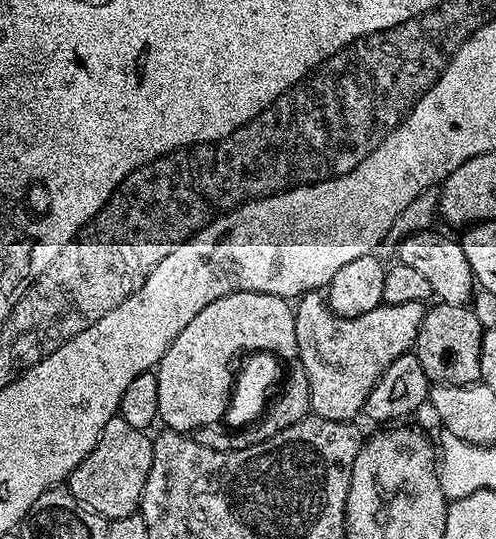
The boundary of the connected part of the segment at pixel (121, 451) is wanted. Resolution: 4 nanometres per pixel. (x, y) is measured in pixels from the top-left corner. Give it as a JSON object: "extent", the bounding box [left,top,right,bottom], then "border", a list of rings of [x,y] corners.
{"extent":[70,416,154,521],"border":[[[120,416],[108,419],[108,427],[104,427],[94,450],[70,472],[70,494],[81,505],[110,521],[139,512],[144,483],[148,483],[148,471],[152,471],[154,443],[146,436],[143,430],[124,423]]]}

